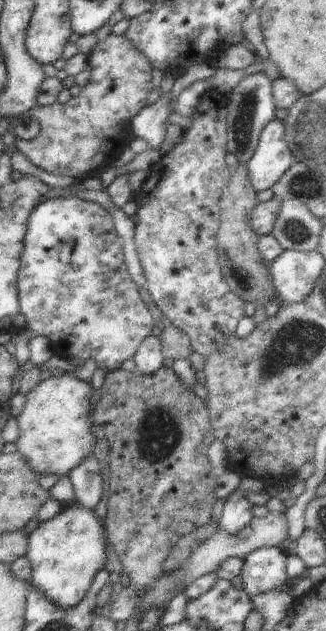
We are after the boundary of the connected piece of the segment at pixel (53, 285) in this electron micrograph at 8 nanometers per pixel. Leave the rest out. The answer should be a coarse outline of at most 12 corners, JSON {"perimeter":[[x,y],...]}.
{"perimeter":[[37,205],[26,327],[121,368],[156,326],[113,217]]}

